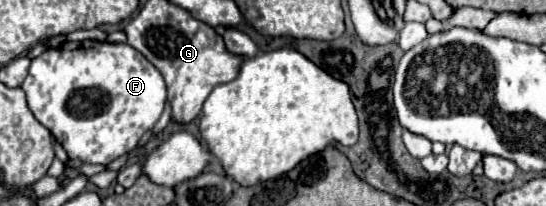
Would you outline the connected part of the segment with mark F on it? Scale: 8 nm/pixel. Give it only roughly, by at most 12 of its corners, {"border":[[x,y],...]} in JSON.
{"border":[[129,43],[31,61],[21,89],[71,159],[133,151],[167,101]]}

